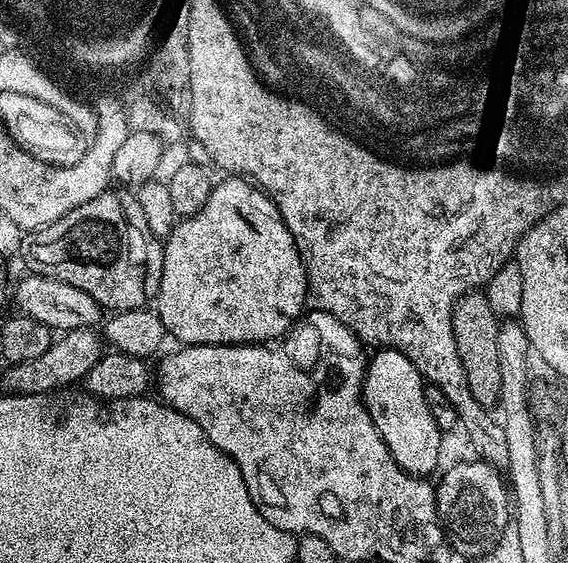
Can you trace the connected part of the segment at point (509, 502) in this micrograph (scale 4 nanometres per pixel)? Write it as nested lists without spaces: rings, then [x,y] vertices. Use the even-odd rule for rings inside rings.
[[[474,462],[453,464],[444,473],[443,480],[437,483],[435,500],[439,510],[439,522],[445,525],[452,540],[487,545],[496,540],[508,525],[513,511],[513,499],[500,468],[491,463]]]

